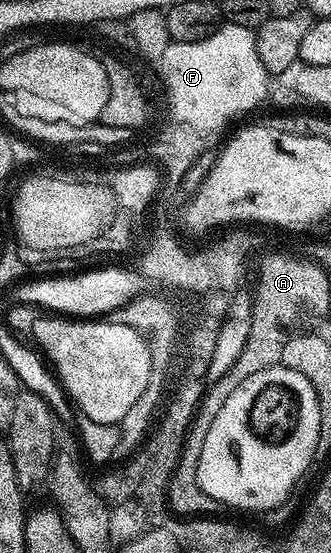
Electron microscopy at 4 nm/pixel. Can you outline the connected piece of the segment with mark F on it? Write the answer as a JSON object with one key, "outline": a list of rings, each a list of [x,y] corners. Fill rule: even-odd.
{"outline":[[[219,24],[214,33],[207,35],[202,41],[176,42],[171,41],[164,51],[160,64],[160,72],[164,83],[169,85],[172,102],[168,109],[180,112],[177,117],[204,117],[210,111],[236,111],[236,119],[242,119],[253,111],[266,97],[266,68],[260,63],[254,38],[255,30],[236,27],[235,25]]]}

